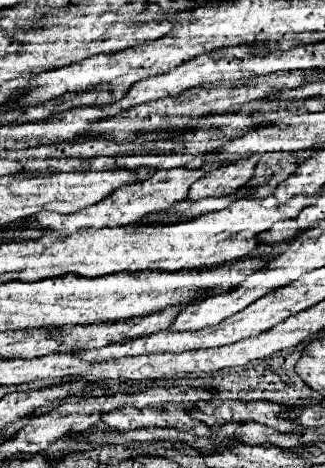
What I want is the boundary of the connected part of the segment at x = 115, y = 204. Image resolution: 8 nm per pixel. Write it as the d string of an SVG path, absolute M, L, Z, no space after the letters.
M205 163L203 169L197 171L189 171L185 167L181 169L161 169L157 171L151 179L141 181L141 183L131 183L131 185L123 185L119 189L115 189L109 197L105 197L103 201L99 201L97 205L77 211L77 213L37 213L33 217L33 221L37 225L43 225L43 229L47 229L47 233L61 233L61 235L73 235L77 231L83 229L103 229L103 227L123 227L131 221L137 221L139 217L145 217L147 213L153 213L155 209L167 209L167 205L175 205L175 201L183 201L187 197L187 189L191 187L191 183L195 183L205 171L217 169L219 163Z

